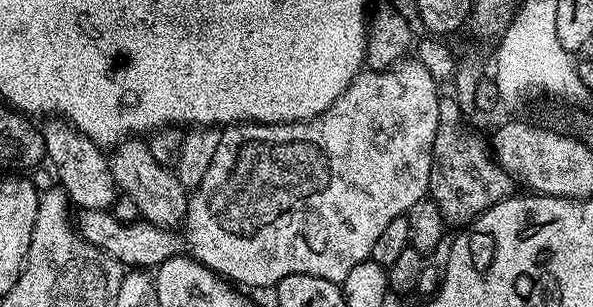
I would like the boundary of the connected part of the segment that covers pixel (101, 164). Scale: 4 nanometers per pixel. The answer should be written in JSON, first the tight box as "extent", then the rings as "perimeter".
{"extent":[42,121,118,211],"perimeter":[[[48,121],[42,127],[44,153],[56,170],[55,182],[68,194],[77,208],[86,211],[108,211],[118,196],[118,188],[108,168],[105,152],[63,121]]]}

